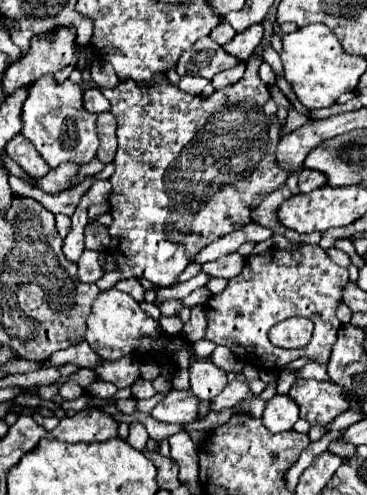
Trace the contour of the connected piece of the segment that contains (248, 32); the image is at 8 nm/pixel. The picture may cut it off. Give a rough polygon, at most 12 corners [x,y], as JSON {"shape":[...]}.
{"shape":[[262,24],[236,34],[222,48],[248,60],[262,44]]}

